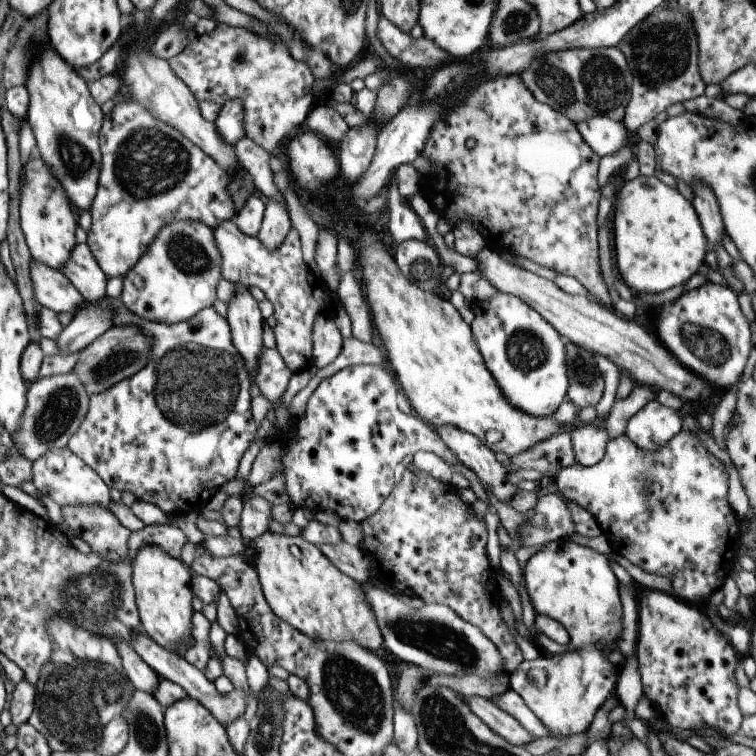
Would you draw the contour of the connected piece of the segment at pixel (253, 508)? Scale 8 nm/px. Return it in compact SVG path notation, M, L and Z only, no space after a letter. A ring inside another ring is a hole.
M257 496L242 501L242 509L238 518L241 539L252 541L265 531L269 531L267 523L271 520L270 506L271 504Z

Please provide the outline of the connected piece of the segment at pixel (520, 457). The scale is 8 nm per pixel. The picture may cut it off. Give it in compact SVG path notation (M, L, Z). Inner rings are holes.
M557 433L530 446L526 452L509 457L507 471L530 469L553 477L559 470L574 462L573 449L567 433Z

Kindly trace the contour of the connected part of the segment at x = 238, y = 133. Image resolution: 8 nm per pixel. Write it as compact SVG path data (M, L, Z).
M233 99L221 105L218 115L212 123L214 124L214 131L225 144L235 144L244 135L241 100Z

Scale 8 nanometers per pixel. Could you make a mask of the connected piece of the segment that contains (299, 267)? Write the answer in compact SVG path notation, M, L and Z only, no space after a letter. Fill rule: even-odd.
M232 219L218 222L213 230L213 238L215 248L221 257L220 260L220 278L233 284L241 283L247 288L257 286L263 292L265 298L269 300L273 308L273 318L275 318L275 326L272 328L274 334L274 349L280 354L282 362L290 370L291 373L297 372L312 364L312 340L311 331L314 318L317 315L329 316L331 312L332 298L331 290L323 283L322 278L318 274L313 274L307 265L303 262L300 252L300 242L296 230L290 228L285 235L283 242L274 250L269 251L264 247L259 239L243 234L233 222Z

